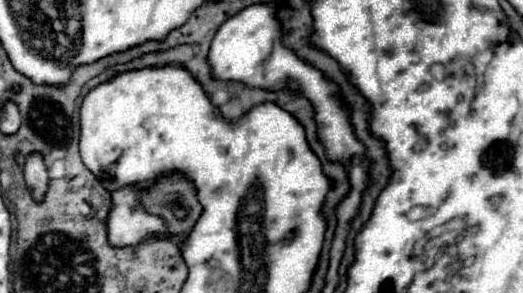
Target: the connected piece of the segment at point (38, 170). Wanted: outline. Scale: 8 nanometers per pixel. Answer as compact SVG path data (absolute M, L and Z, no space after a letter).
M41 153L27 155L25 167L23 167L23 175L25 175L25 183L27 183L33 199L41 201L45 191L47 191L47 183L49 183L47 167L43 163L43 155Z

